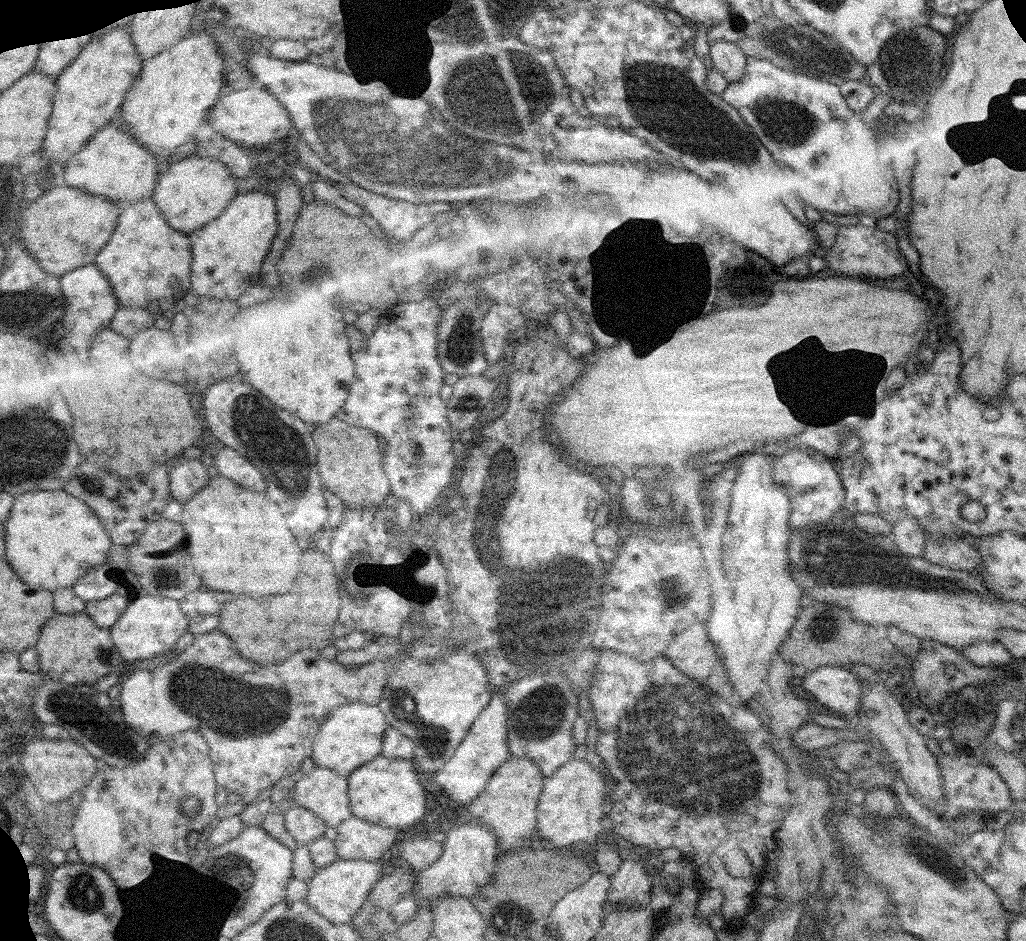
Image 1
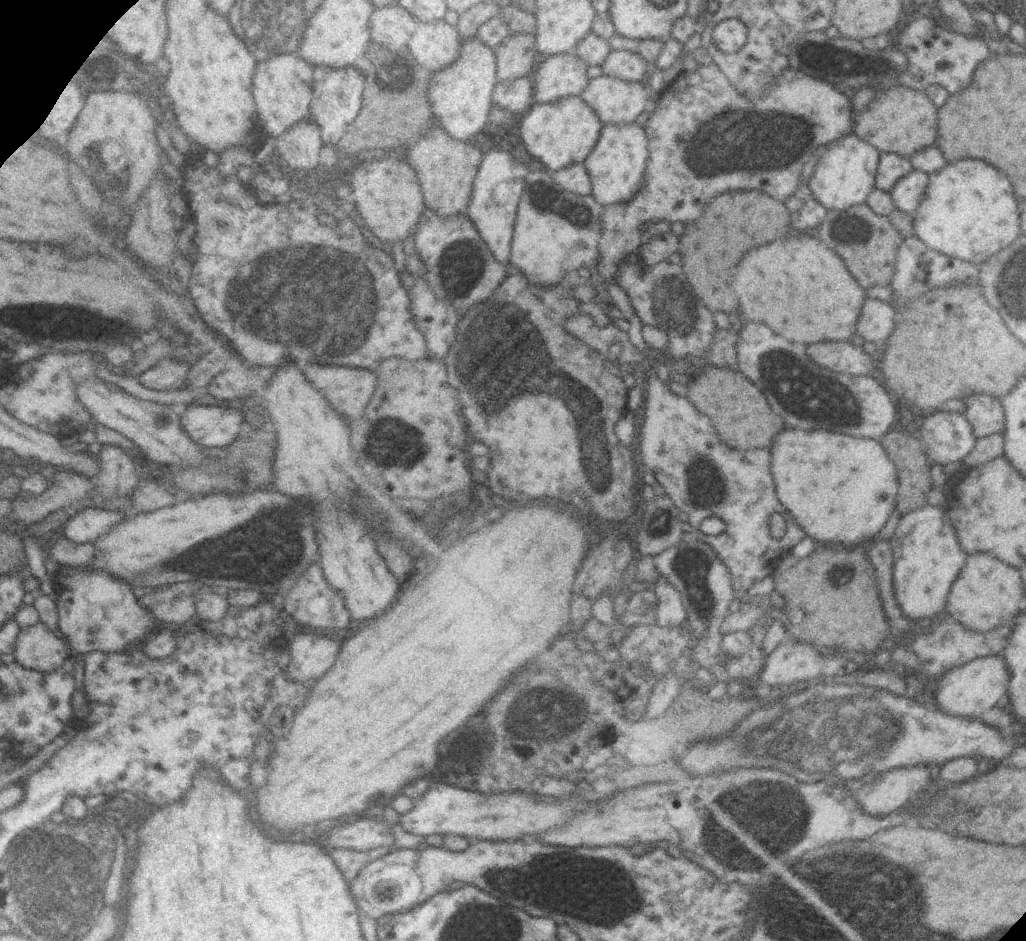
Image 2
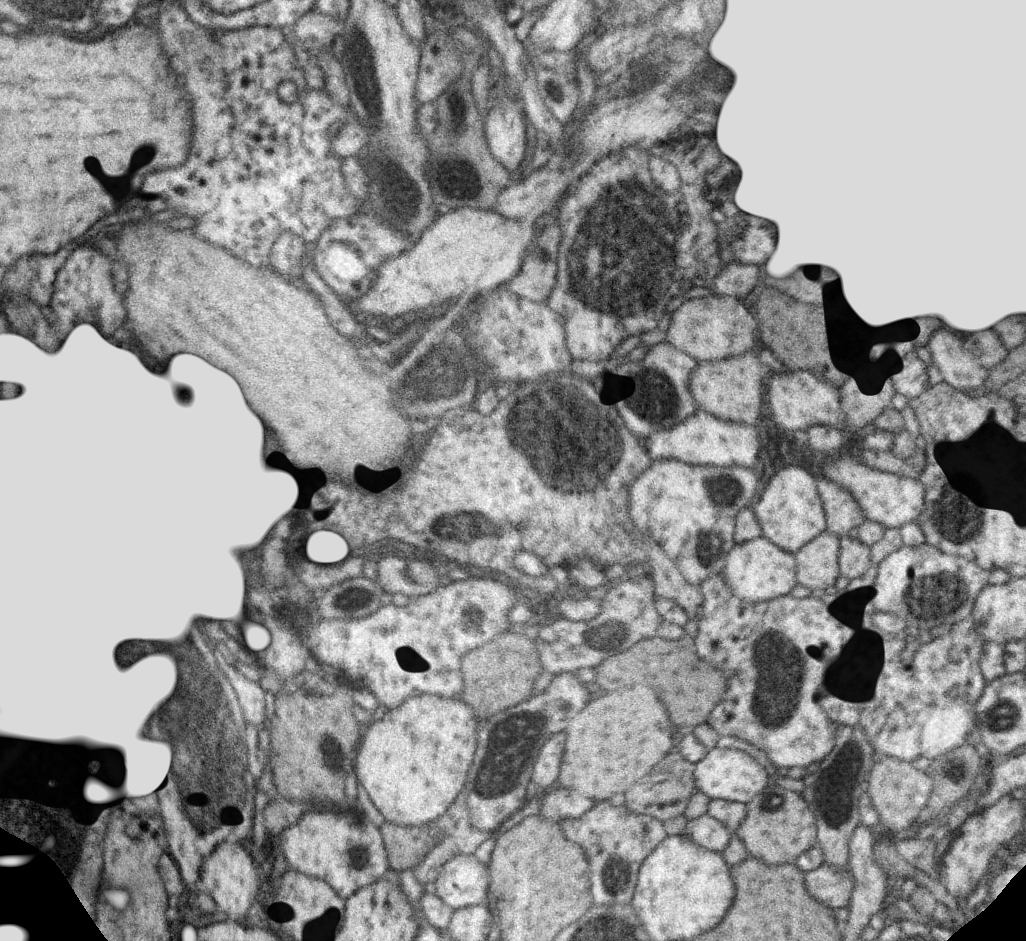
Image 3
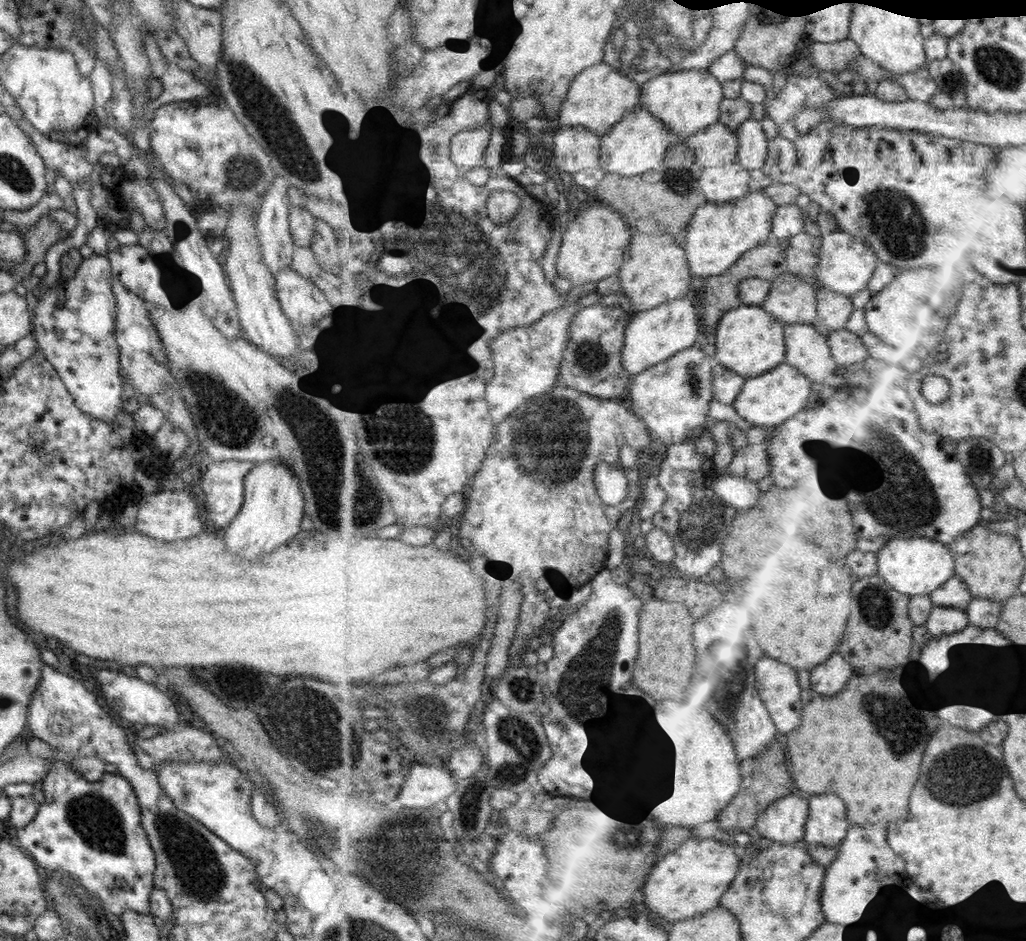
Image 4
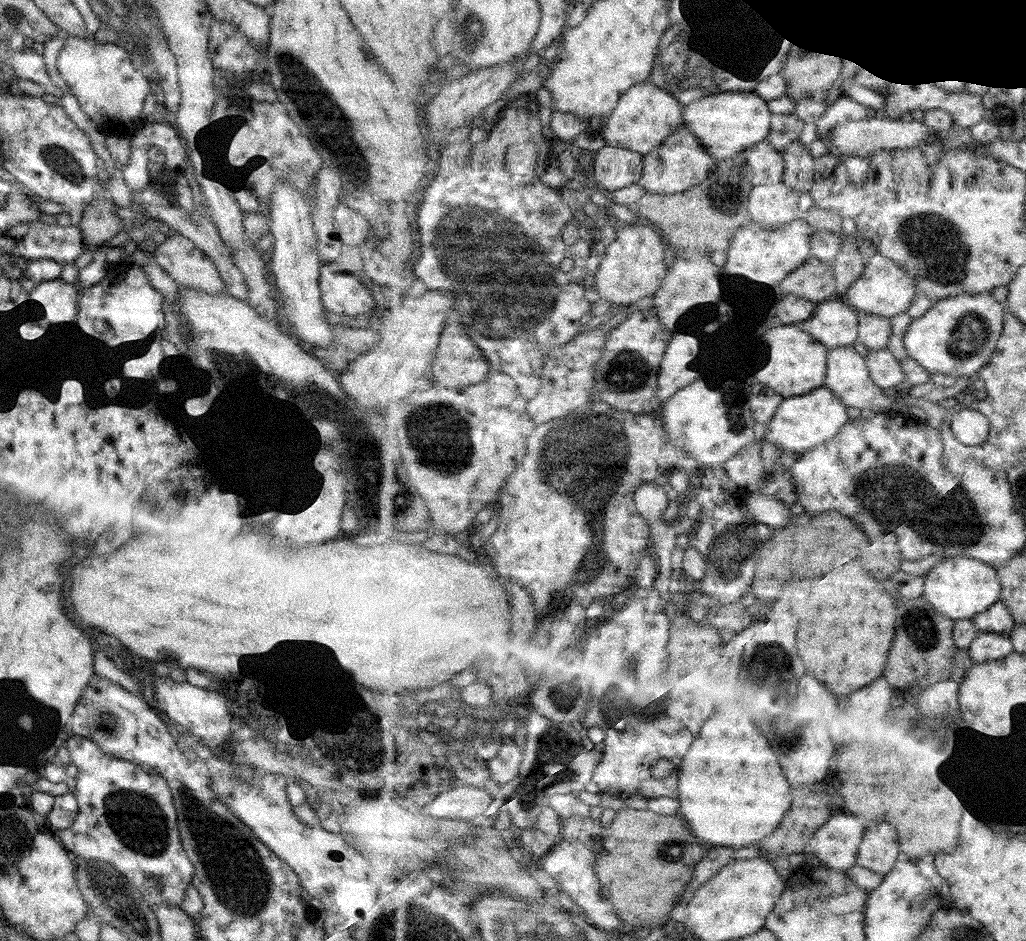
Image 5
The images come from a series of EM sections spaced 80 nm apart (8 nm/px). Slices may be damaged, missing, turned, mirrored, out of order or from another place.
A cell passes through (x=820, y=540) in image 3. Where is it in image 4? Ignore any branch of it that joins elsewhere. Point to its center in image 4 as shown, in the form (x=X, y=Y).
(x=805, y=348)

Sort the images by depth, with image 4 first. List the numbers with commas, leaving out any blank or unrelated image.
4, 5, 2, 1, 3

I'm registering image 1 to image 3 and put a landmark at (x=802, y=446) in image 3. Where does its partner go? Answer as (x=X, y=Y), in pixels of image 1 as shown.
(x=437, y=831)

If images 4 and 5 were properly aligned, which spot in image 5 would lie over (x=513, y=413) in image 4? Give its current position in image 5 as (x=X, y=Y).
(x=555, y=424)

